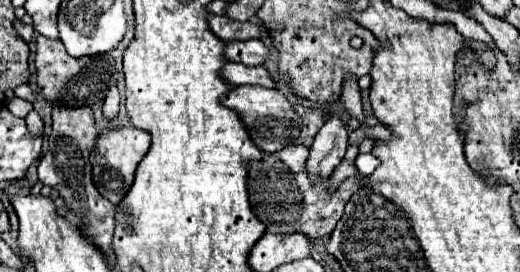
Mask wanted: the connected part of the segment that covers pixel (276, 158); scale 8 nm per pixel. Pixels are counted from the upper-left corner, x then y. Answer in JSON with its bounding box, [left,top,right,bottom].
[249,144,363,238]

